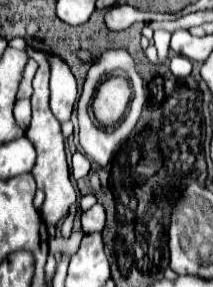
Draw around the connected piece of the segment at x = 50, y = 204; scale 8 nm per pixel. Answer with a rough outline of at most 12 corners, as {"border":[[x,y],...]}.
{"border":[[27,49],[39,65],[33,121],[33,177],[43,189],[41,215],[57,225],[77,201],[61,125],[49,107],[51,57]]}

